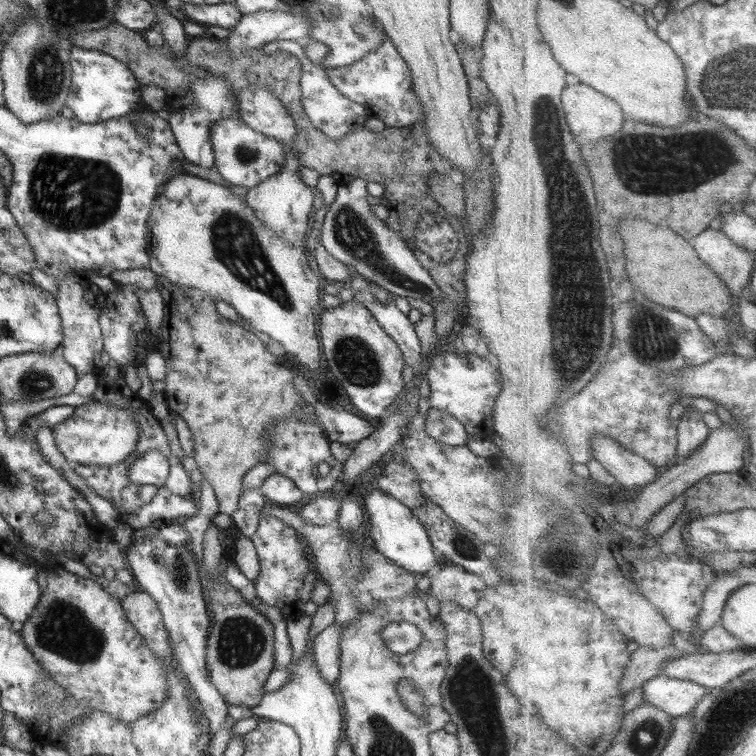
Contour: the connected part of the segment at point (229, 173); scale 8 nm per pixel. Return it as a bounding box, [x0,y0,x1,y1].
[210,118,284,189]

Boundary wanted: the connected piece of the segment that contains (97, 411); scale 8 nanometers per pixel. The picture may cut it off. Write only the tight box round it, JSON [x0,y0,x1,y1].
[51,402,138,467]

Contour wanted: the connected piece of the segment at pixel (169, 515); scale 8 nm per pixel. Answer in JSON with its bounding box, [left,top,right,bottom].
[119,489,198,531]

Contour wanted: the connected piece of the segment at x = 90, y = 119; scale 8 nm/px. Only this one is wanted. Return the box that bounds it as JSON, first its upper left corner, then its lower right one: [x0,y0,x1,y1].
[66,46,142,124]

